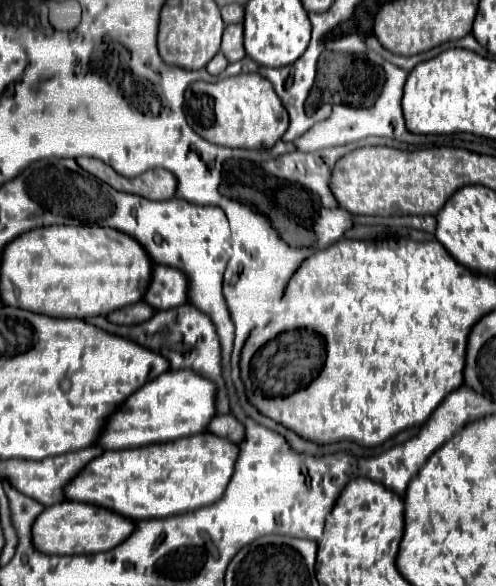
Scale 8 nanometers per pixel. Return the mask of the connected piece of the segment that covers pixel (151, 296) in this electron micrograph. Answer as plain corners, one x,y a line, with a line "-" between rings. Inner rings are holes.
153,266
153,282
143,302
155,310
169,310
187,302
187,278
177,268

